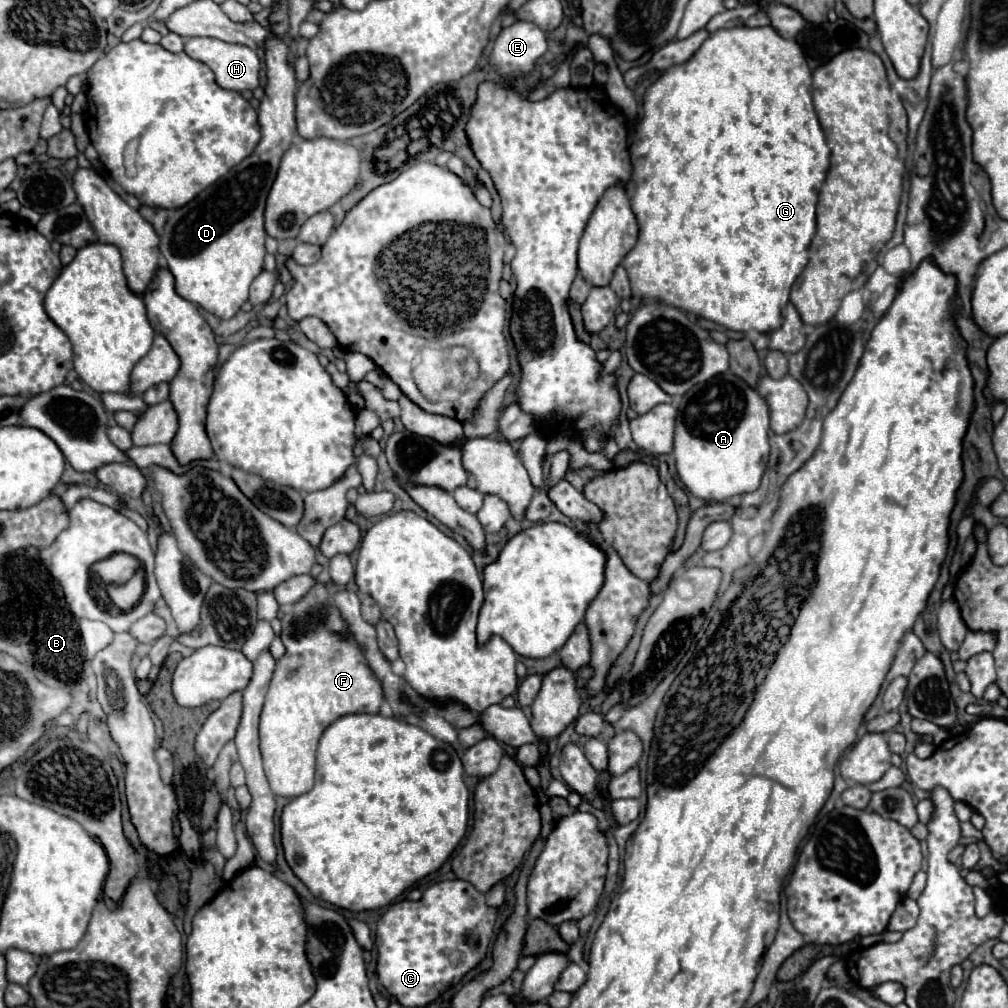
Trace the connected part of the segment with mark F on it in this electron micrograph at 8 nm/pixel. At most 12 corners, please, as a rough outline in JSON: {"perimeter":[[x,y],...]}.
{"perimeter":[[327,584],[281,618],[259,738],[277,796],[313,788],[319,736],[381,682]]}

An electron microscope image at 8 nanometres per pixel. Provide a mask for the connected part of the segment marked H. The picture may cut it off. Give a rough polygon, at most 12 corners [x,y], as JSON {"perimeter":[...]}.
{"perimeter":[[187,38],[185,54],[215,82],[241,92],[259,86],[259,58],[243,44]]}

